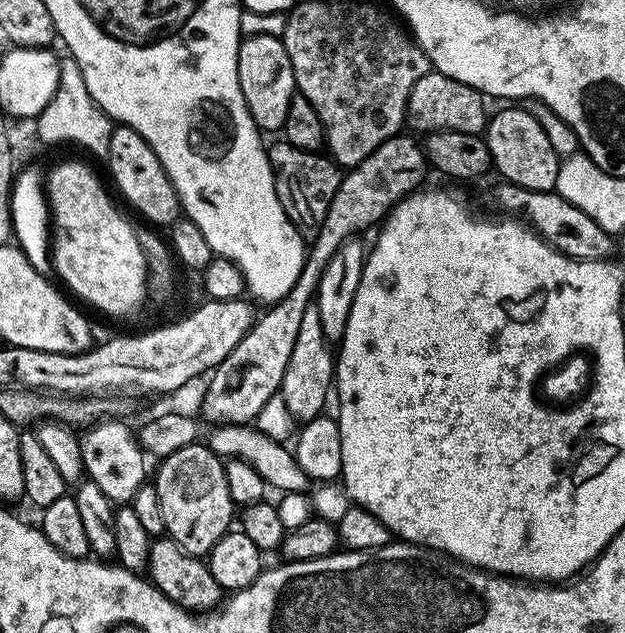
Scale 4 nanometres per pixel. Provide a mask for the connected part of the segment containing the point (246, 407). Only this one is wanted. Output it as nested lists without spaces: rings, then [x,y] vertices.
[[[397,134],[386,142],[382,142],[382,146],[378,146],[378,150],[374,150],[374,154],[370,154],[365,160],[358,162],[358,166],[347,169],[341,175],[338,194],[334,194],[334,202],[330,202],[330,210],[326,214],[324,225],[314,233],[313,240],[316,241],[313,244],[311,241],[310,247],[307,249],[304,265],[298,274],[298,282],[294,282],[294,286],[285,296],[257,315],[255,324],[244,335],[242,342],[238,342],[238,346],[234,346],[234,350],[230,350],[228,357],[218,367],[213,368],[207,377],[199,415],[205,416],[209,420],[207,422],[209,425],[251,425],[255,421],[262,406],[270,401],[272,395],[279,393],[282,374],[286,374],[286,362],[290,362],[290,353],[294,350],[294,342],[298,339],[302,314],[306,314],[306,310],[313,303],[316,287],[322,278],[322,270],[326,270],[326,262],[330,262],[330,258],[336,253],[338,246],[345,240],[360,234],[363,228],[368,228],[371,224],[379,225],[397,202],[417,191],[425,183],[424,171],[429,171],[430,165],[424,157],[423,147],[417,141],[415,144],[411,140],[411,138],[413,139],[411,135],[408,135],[409,137],[404,135]]]

